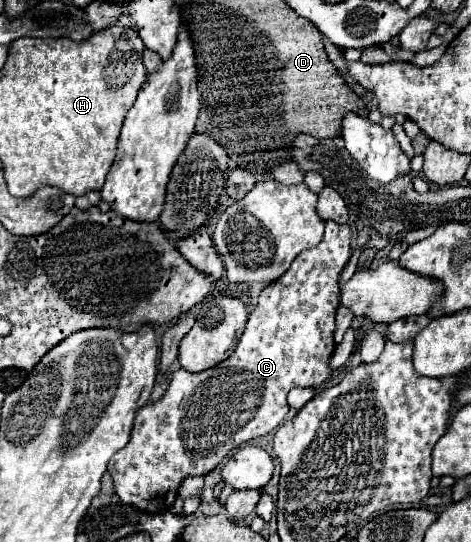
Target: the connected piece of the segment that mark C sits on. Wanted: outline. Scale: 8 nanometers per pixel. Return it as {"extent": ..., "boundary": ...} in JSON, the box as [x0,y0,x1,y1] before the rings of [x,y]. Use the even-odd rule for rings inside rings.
{"extent":[107,220,351,514],"boundary":[[[327,220],[327,222],[325,222],[325,236],[323,236],[323,240],[321,240],[315,248],[311,248],[311,250],[307,250],[307,252],[301,252],[301,254],[293,260],[291,268],[289,268],[279,280],[271,282],[269,286],[265,286],[265,288],[261,290],[259,302],[257,302],[257,306],[253,308],[253,314],[249,314],[245,332],[241,334],[241,340],[239,340],[239,344],[237,344],[237,350],[233,352],[233,356],[231,356],[229,360],[225,360],[225,362],[221,362],[221,364],[217,364],[215,368],[209,368],[209,370],[205,370],[205,372],[185,372],[183,368],[177,370],[177,372],[173,372],[173,380],[171,380],[171,384],[169,384],[167,394],[163,396],[163,400],[159,400],[159,402],[155,402],[155,404],[145,404],[145,408],[141,408],[141,410],[137,412],[137,418],[135,418],[135,424],[133,424],[133,432],[131,432],[129,444],[109,460],[109,468],[107,468],[107,470],[109,470],[109,474],[113,476],[115,492],[117,492],[117,496],[121,498],[121,502],[127,502],[127,504],[131,504],[131,506],[135,506],[135,508],[139,508],[139,510],[143,510],[143,512],[149,512],[149,514],[153,514],[153,512],[163,512],[163,510],[171,508],[171,506],[173,506],[173,500],[175,500],[175,496],[177,496],[177,488],[179,488],[179,484],[181,484],[181,480],[183,480],[185,476],[193,476],[193,474],[205,476],[205,474],[211,472],[233,448],[237,448],[239,444],[243,444],[243,442],[247,442],[247,440],[251,440],[251,438],[265,436],[265,434],[269,434],[271,430],[275,430],[279,424],[283,424],[285,416],[289,414],[287,394],[289,394],[291,388],[297,388],[297,386],[301,386],[301,388],[319,388],[319,386],[331,376],[333,370],[331,370],[329,362],[331,362],[331,354],[333,354],[333,350],[335,350],[333,330],[335,330],[335,312],[337,312],[337,306],[339,306],[339,276],[341,276],[345,264],[349,262],[349,258],[351,258],[351,228],[349,228],[347,224],[333,224],[331,220]]]}

